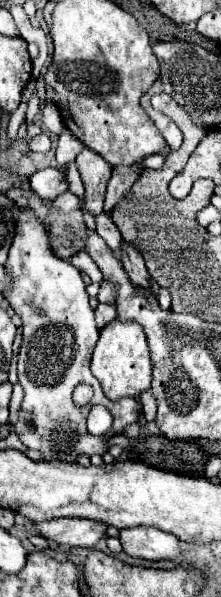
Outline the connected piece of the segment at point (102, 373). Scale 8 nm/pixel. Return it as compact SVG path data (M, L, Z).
M120 320L110 322L100 332L100 340L94 348L92 374L98 378L104 394L110 400L122 400L128 396L136 398L144 390L148 390L152 382L152 364L150 364L150 352L142 326L136 322L120 322Z

